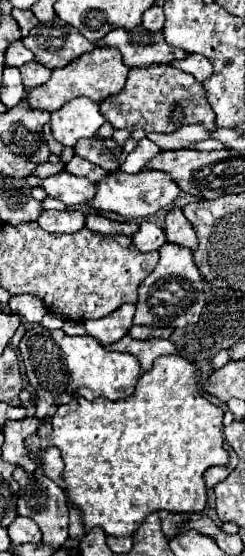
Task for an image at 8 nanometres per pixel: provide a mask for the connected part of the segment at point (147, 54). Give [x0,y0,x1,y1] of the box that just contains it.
[98,26,188,68]

